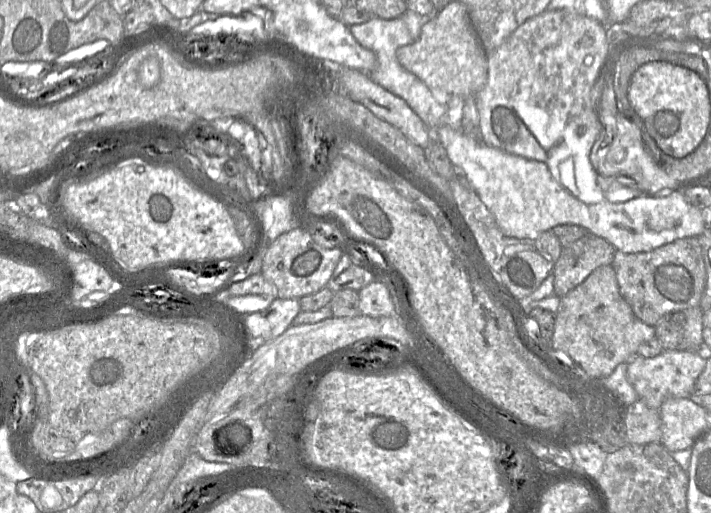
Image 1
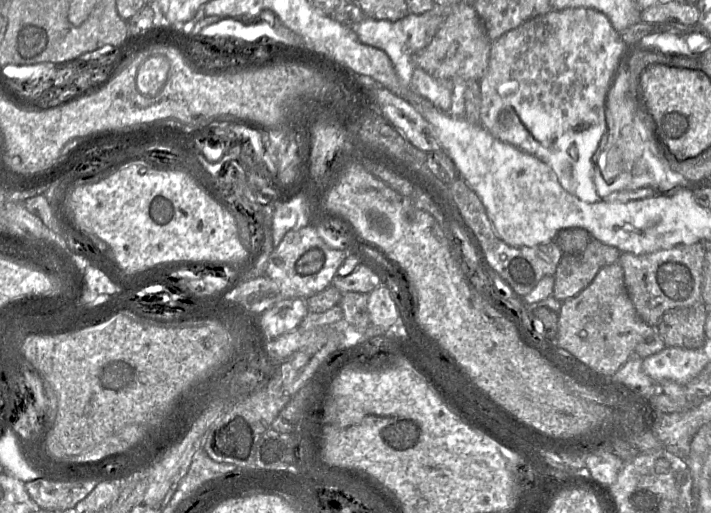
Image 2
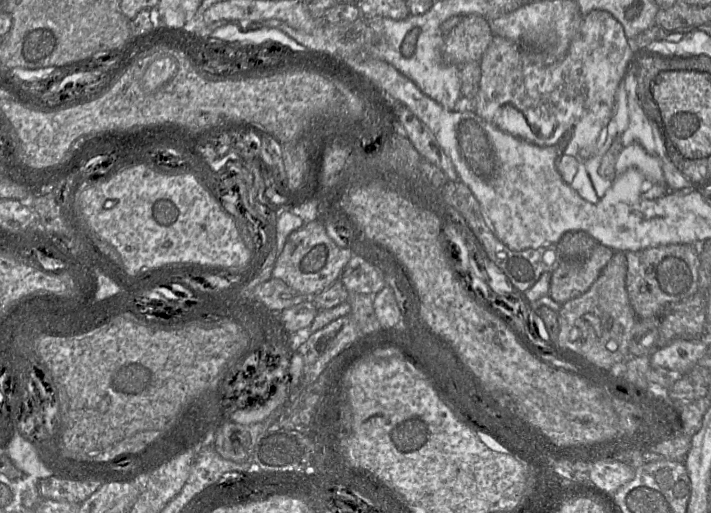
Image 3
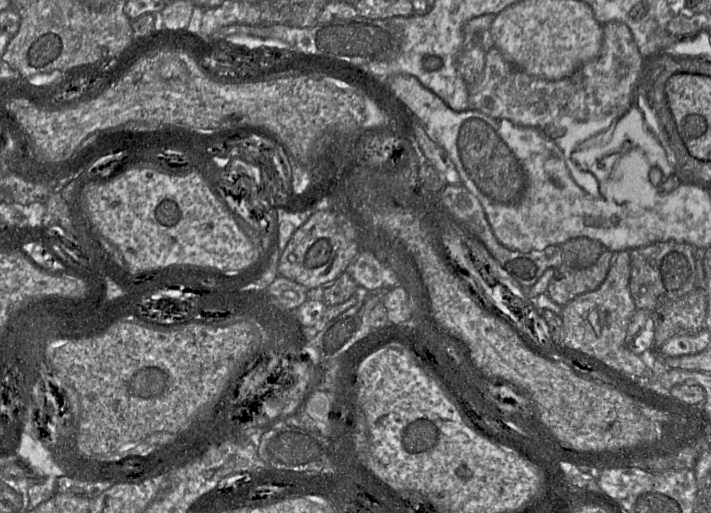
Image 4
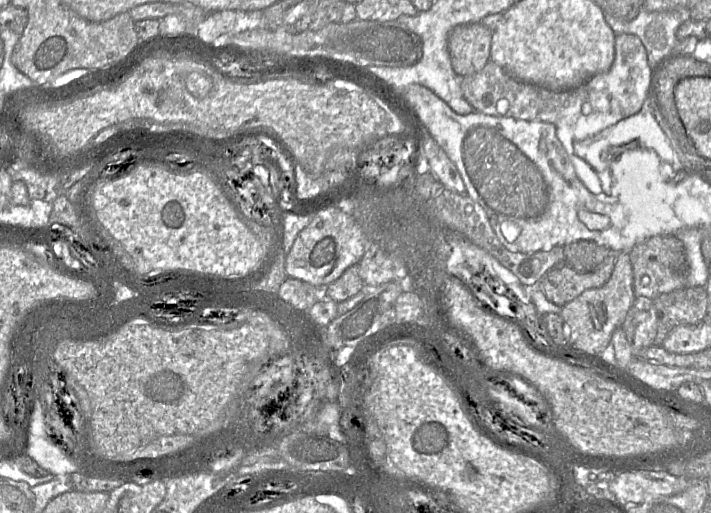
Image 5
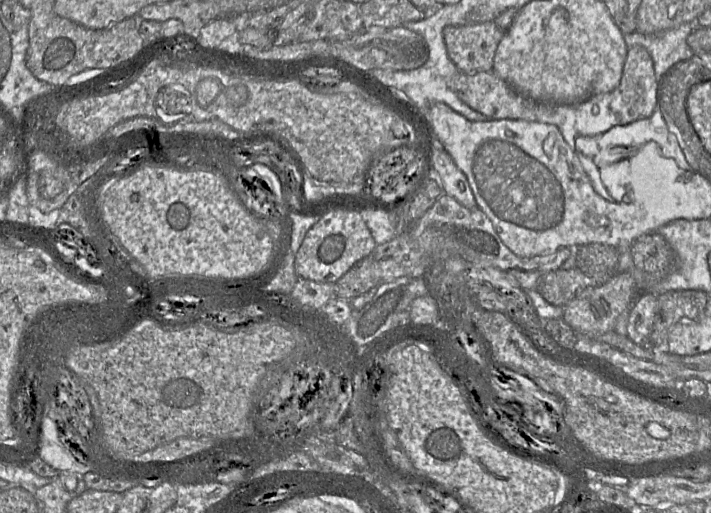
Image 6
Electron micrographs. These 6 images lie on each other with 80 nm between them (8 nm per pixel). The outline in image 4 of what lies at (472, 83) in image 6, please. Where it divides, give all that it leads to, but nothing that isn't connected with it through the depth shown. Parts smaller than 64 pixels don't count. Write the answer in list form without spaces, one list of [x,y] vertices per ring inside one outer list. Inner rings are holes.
[[[611,21],[603,24],[602,30],[603,30],[603,42],[599,55],[594,60],[589,61],[578,67],[576,71],[569,77],[558,81],[549,81],[526,74],[518,67],[507,61],[501,54],[501,52],[493,46],[486,52],[485,68],[480,82],[477,85],[468,87],[470,107],[472,107],[473,110],[476,110],[491,118],[505,119],[518,126],[536,128],[542,131],[546,136],[552,139],[557,144],[557,146],[562,150],[565,160],[566,158],[570,158],[570,155],[572,155],[577,145],[599,134],[600,132],[608,129],[613,122],[619,120],[629,111],[631,106],[634,104],[634,91],[644,68],[643,57],[639,52],[639,49],[634,41],[630,29],[626,25],[624,25],[621,22]]]

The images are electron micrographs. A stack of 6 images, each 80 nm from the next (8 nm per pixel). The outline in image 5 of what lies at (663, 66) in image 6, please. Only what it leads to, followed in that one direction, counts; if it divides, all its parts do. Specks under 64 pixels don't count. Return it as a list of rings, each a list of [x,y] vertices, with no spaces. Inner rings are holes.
[[[642,8],[636,18],[632,21],[623,21],[614,16],[604,13],[605,20],[613,32],[617,35],[631,34],[640,39],[646,49],[648,62],[653,71],[664,62],[671,60],[677,54],[685,54],[683,52],[675,52],[676,33],[679,26],[689,18],[689,9],[675,9],[672,11],[651,12]]]

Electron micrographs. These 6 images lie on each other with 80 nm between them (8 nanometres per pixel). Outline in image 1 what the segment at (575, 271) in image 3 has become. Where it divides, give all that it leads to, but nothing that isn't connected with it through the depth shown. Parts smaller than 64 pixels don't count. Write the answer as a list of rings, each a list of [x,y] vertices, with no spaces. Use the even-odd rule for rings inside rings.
[[[590,232],[570,246],[562,247],[551,272],[554,276],[554,294],[564,296],[597,268],[611,265],[616,251],[607,240]]]

